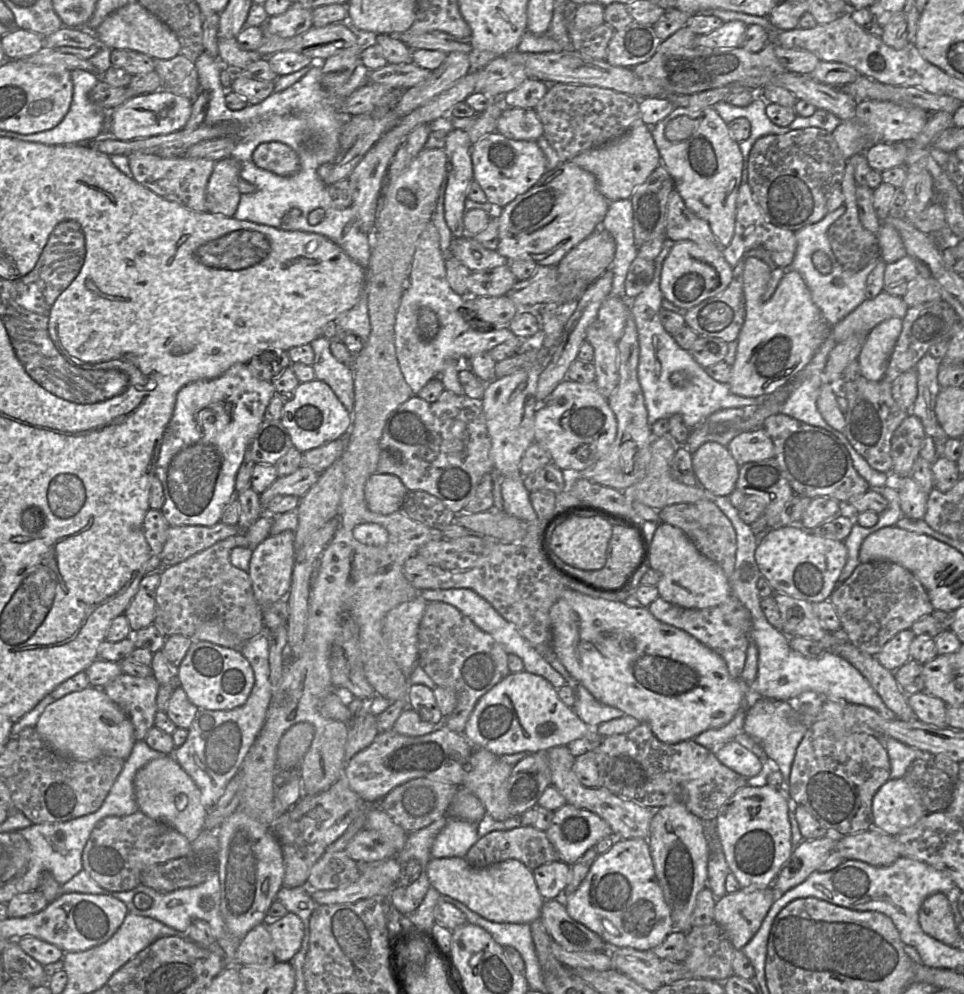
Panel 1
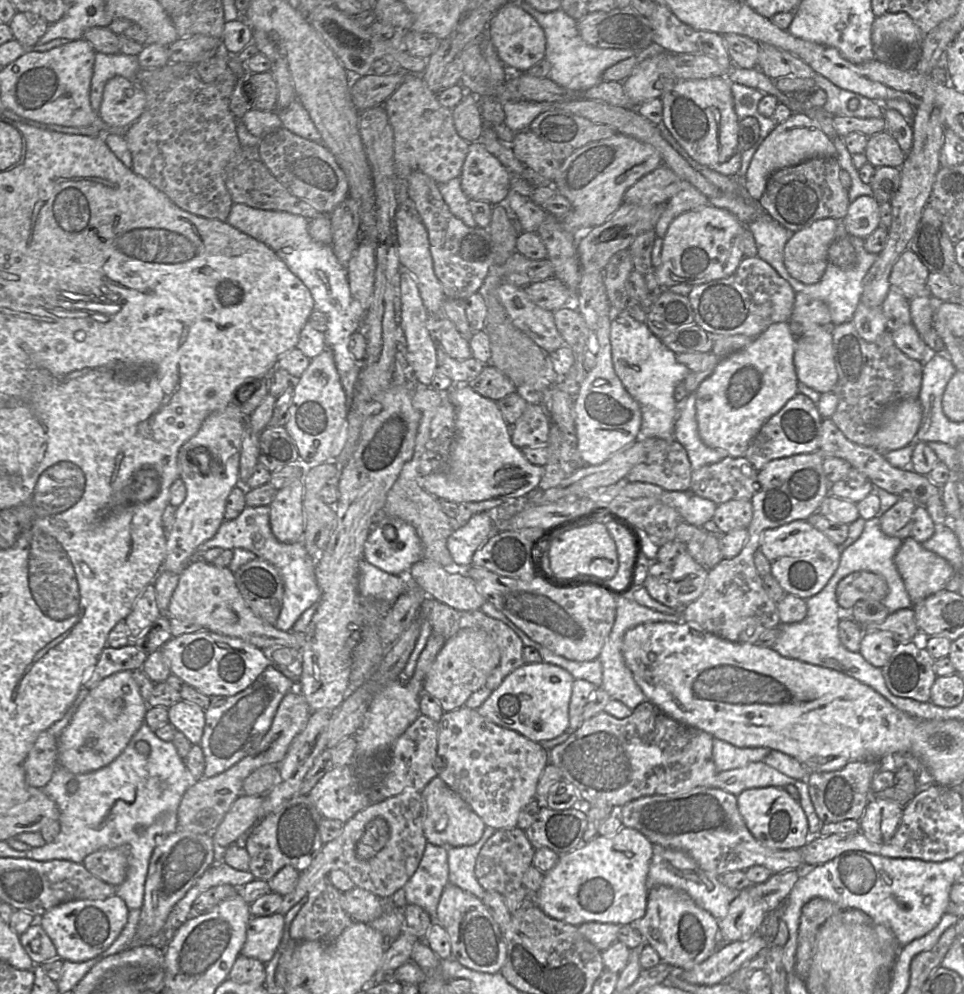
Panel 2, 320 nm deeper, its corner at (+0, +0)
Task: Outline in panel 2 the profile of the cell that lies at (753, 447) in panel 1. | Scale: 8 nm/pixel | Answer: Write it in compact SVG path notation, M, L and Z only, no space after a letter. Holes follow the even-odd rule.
M797 393L765 422L750 443L744 457L759 471L774 459L817 451L822 420L816 404L806 395Z

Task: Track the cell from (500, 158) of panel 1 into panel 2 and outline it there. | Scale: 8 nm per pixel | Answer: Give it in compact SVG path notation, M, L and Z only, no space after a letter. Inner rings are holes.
M469 143L463 162L460 183L468 199L497 205L511 190L512 174L483 144Z

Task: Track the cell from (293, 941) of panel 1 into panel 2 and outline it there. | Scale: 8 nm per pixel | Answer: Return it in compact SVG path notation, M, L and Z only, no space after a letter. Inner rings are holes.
M284 915L251 917L240 954L267 963L274 956L284 929Z

